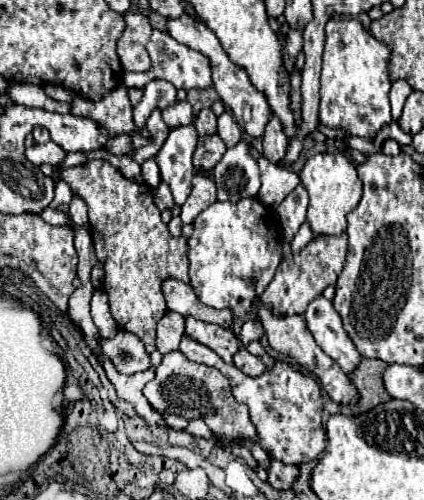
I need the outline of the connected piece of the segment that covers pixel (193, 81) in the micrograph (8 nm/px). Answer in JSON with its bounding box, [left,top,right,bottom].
[123,30,212,90]

